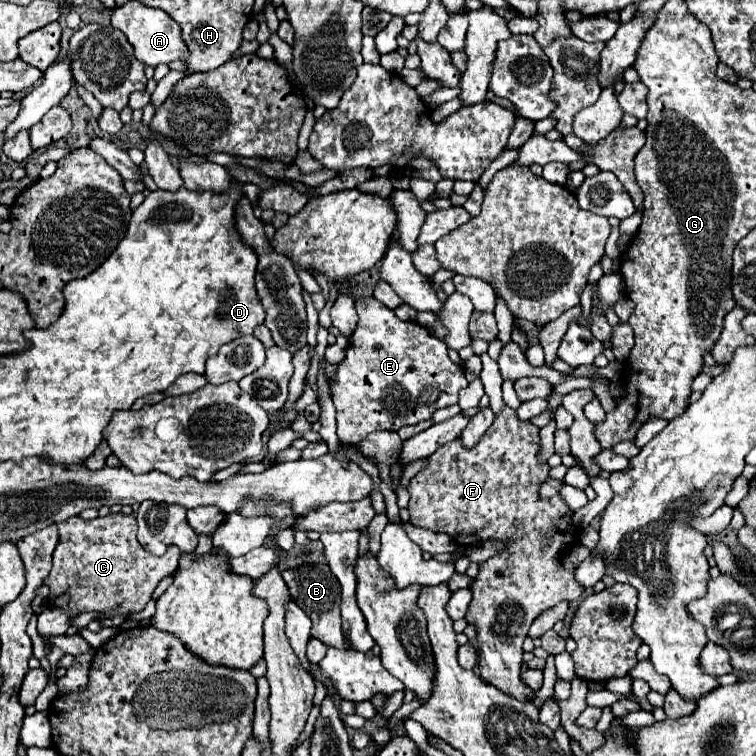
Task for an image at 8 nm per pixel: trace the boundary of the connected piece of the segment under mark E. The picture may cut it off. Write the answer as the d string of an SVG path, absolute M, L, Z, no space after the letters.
M358 298L358 326L350 336L346 358L336 364L336 376L330 384L336 406L338 440L342 444L360 444L368 434L378 430L400 430L408 424L428 420L434 410L458 402L458 392L468 386L464 370L448 358L448 348L430 330L414 321L402 321L376 298Z

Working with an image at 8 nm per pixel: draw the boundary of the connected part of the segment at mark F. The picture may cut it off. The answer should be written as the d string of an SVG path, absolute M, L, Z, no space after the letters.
M504 408L492 428L480 438L480 444L472 450L464 450L460 444L460 438L456 438L452 444L440 446L432 456L428 466L418 472L410 484L410 524L434 530L434 532L446 532L456 538L460 544L470 544L470 532L474 532L476 540L504 540L508 542L508 548L492 558L488 562L480 564L480 572L470 584L472 590L472 604L468 608L466 622L476 626L476 642L478 642L478 668L480 678L486 684L492 684L494 688L514 696L516 700L528 702L532 688L524 684L520 678L520 666L522 666L522 642L528 634L530 624L538 614L544 610L556 606L562 600L576 600L584 590L576 582L574 572L564 570L558 566L560 558L576 544L578 528L572 524L572 510L562 502L560 496L554 496L550 500L538 498L538 486L548 476L548 464L540 464L536 454L540 448L538 438L538 426L524 424L518 420L516 412L512 408Z

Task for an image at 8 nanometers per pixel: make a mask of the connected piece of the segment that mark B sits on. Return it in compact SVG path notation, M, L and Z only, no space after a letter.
M304 564L300 568L284 570L282 578L290 590L292 600L306 612L306 616L312 620L312 636L318 638L326 646L334 648L352 648L350 642L344 636L342 630L342 618L340 618L340 584L336 576L330 572L328 564Z

